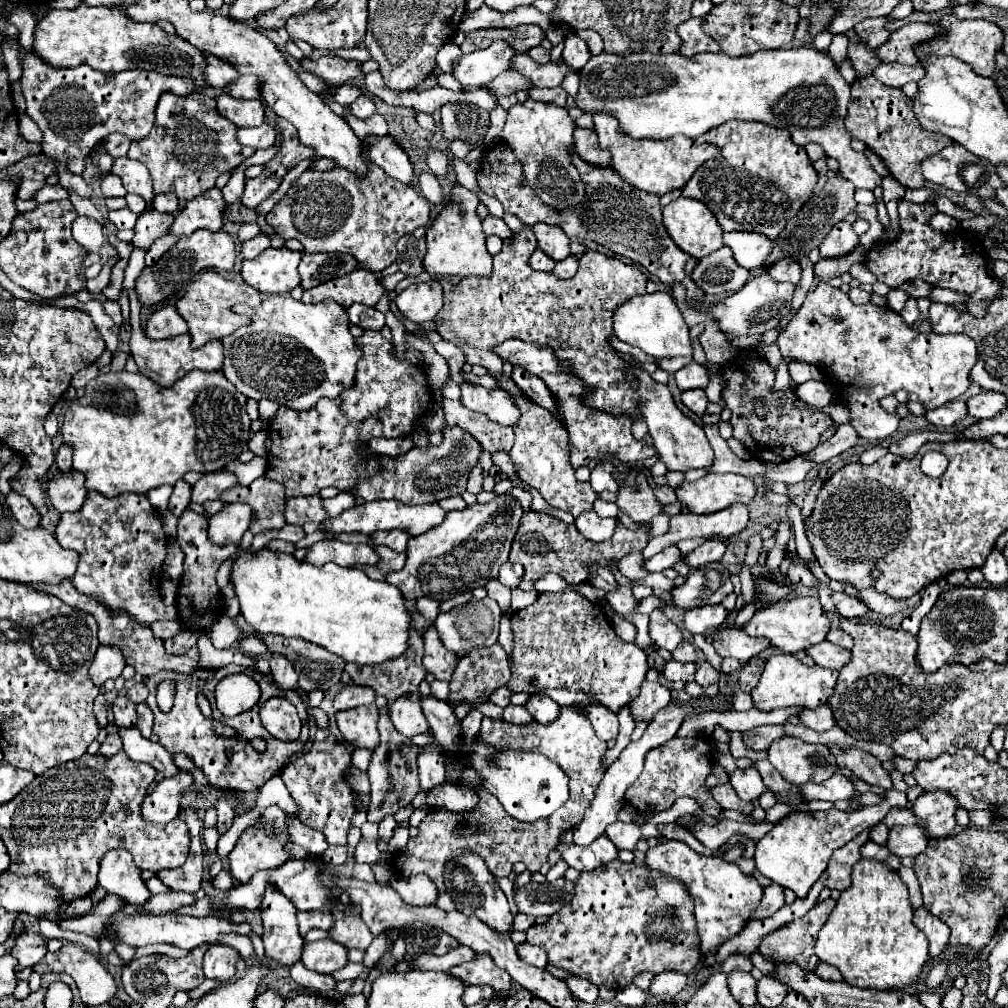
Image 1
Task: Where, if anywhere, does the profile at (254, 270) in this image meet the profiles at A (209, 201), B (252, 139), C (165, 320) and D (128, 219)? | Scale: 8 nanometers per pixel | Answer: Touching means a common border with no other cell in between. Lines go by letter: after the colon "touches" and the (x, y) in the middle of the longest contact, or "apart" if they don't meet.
A: apart
B: apart
C: apart
D: apart

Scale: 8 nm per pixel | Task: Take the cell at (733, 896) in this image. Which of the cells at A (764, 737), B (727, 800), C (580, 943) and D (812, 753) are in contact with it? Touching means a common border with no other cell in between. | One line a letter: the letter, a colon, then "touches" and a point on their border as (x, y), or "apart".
A: apart
B: apart
C: touches (691, 901)
D: apart

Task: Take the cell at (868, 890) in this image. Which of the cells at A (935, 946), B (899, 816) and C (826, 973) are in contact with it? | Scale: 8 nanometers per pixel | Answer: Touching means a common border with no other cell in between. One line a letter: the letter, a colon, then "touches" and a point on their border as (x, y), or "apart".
A: touches (922, 932)
B: apart
C: touches (833, 966)

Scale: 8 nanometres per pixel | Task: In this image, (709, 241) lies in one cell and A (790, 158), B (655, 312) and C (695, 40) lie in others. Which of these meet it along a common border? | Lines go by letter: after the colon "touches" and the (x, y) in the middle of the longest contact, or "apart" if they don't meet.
A: touches (707, 209)
B: apart
C: apart

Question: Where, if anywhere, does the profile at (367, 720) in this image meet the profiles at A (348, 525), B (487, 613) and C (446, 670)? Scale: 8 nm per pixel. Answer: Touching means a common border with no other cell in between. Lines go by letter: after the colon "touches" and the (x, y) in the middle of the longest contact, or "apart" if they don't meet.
A: apart
B: apart
C: apart

